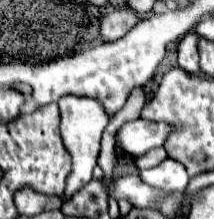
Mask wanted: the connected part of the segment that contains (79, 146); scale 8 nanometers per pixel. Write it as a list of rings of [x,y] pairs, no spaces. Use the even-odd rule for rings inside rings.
[[[68,95],[68,97],[60,99],[58,105],[62,111],[62,125],[60,125],[62,141],[68,149],[68,153],[72,155],[72,173],[68,175],[68,187],[62,195],[62,201],[68,201],[80,187],[84,187],[92,179],[92,169],[96,167],[96,159],[100,153],[100,137],[108,125],[108,117],[106,117],[104,109],[100,107],[100,103],[96,103],[92,99],[80,99],[80,97]]]

